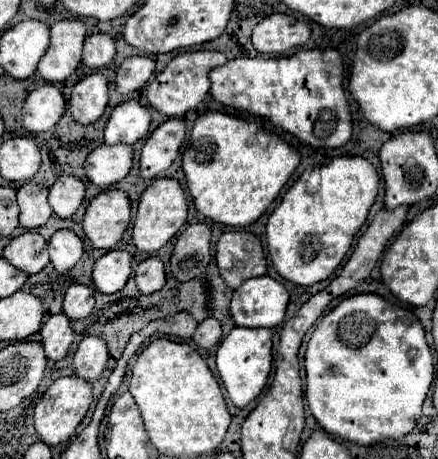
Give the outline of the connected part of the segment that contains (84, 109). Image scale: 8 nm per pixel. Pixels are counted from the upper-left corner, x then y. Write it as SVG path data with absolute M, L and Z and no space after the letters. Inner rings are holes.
M90 73L74 85L70 95L70 111L78 123L90 125L98 121L106 105L108 105L108 79L102 73Z

